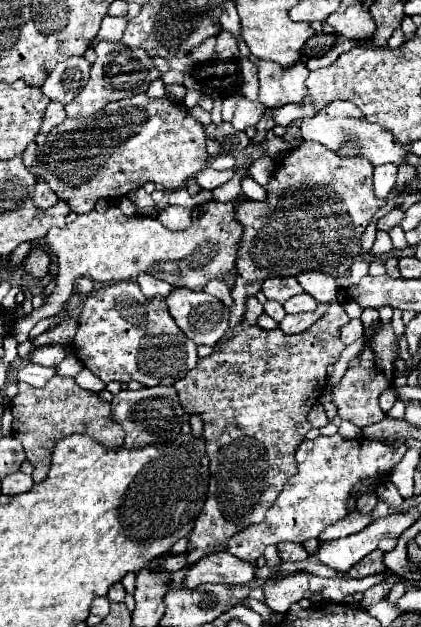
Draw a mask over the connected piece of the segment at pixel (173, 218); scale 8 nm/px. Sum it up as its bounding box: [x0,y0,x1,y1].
[157,205,191,231]

